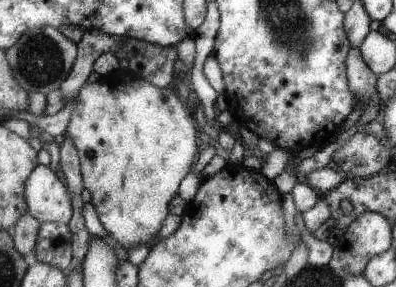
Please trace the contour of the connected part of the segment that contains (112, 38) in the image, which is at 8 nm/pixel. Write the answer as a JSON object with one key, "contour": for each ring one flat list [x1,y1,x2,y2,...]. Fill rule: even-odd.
{"contour":[[97,28,85,30,80,42,78,42,78,54,69,76,60,86,61,94,65,98,65,103,75,98,75,94,80,92,81,87,87,82,89,74,93,71,95,60,106,52,115,52,122,48,127,37,113,34,105,34]]}

